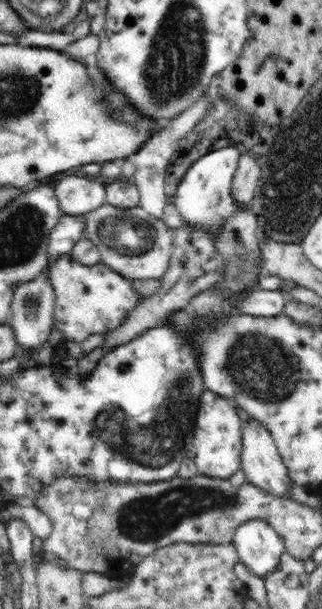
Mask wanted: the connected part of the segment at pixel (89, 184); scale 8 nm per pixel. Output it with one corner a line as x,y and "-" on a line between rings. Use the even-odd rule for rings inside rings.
69,175
55,183
55,193
63,213
83,216
106,203
104,186
87,177

